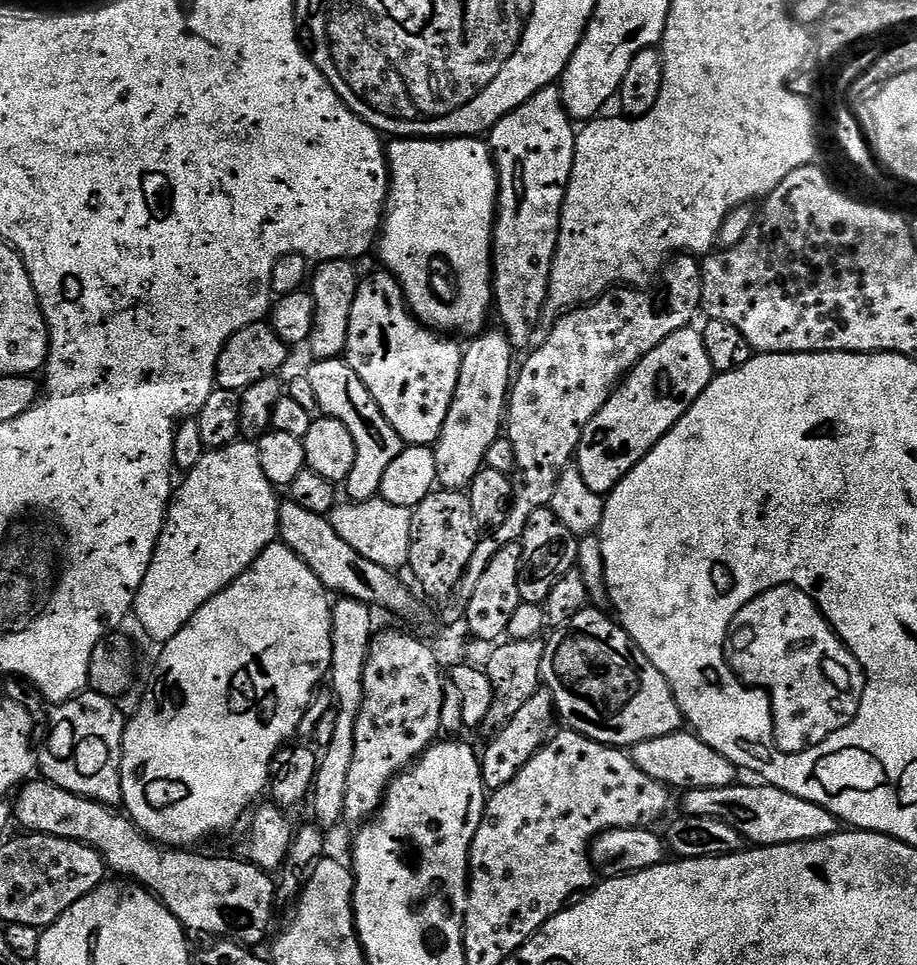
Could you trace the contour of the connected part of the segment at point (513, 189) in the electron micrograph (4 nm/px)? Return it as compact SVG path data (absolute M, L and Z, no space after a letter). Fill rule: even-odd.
M556 86L538 90L538 94L490 129L490 147L500 178L496 229L492 235L492 295L495 315L500 315L502 331L516 350L529 347L540 315L546 312L550 270L574 162L576 133Z

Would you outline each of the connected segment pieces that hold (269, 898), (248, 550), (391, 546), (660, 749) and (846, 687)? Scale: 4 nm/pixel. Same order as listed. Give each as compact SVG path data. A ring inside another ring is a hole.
M32 778L15 793L14 820L21 824L23 831L28 834L53 836L76 840L79 844L86 844L104 857L104 863L112 868L117 877L127 878L141 888L153 893L161 904L165 904L178 918L185 933L201 932L204 936L214 936L217 941L232 941L235 944L256 946L264 940L268 927L272 924L272 907L277 907L277 881L257 864L250 864L243 858L227 860L224 856L199 856L196 850L177 850L163 844L149 840L132 819L123 811L107 804L99 804L85 796L74 794L70 790L62 790L46 779Z
M241 438L225 448L205 451L204 457L193 469L186 472L184 481L172 493L172 503L164 517L162 534L156 543L154 558L142 586L138 586L134 620L152 640L163 642L174 638L182 626L186 626L187 610L202 607L207 600L214 598L222 590L230 587L247 568L272 544L277 543L280 530L281 497L277 489L266 478L262 461L258 459L258 443Z
M380 497L366 503L342 502L329 513L329 520L338 536L364 558L392 571L403 569L409 560L410 538L412 537L412 513L406 507L394 506Z
M691 730L650 738L650 742L638 742L631 748L630 755L634 766L638 766L642 774L650 774L650 778L667 784L673 790L718 790L738 780L736 764L730 762L730 758L718 754L714 746L702 742L702 738Z
M783 584L781 588L771 588L764 592L755 602L747 604L732 619L732 625L728 627L728 641L724 643L724 655L728 657L728 667L743 684L753 688L763 688L772 699L772 730L776 737L776 745L782 754L802 754L808 756L808 752L816 752L820 744L828 744L832 736L840 736L844 728L852 728L856 724L856 716L860 716L860 708L864 708L864 696L852 696L852 680L844 680L844 656L840 652L847 650L847 646L838 638L838 634L828 624L828 619L820 613L820 607L815 604L802 590Z

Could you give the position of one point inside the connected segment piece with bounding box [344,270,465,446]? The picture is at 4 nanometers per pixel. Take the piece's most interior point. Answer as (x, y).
(412, 372)

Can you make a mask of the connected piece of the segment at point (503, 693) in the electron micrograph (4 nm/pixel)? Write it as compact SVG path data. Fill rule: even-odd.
M508 638L497 643L489 651L493 652L488 656L486 671L492 683L492 705L487 714L482 717L485 737L497 736L510 722L510 718L514 718L514 714L518 714L518 710L522 710L522 706L526 706L526 702L530 702L530 698L534 698L534 694L541 691L540 671L542 670L544 646L545 641L540 638L534 640Z

